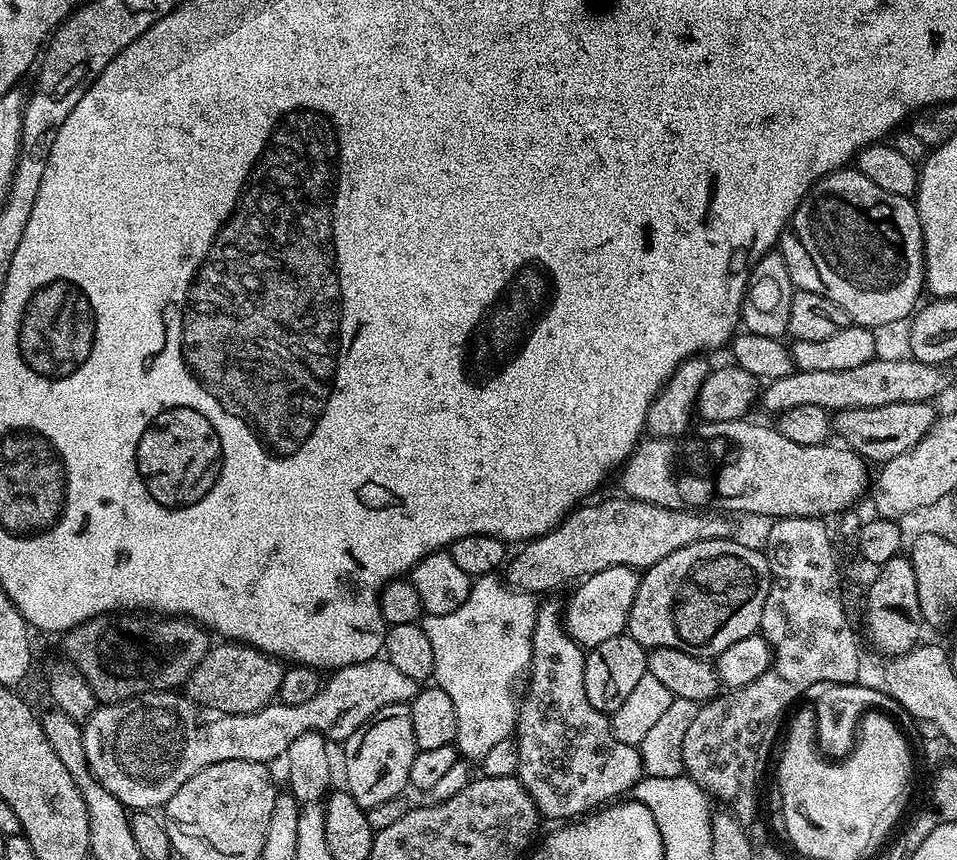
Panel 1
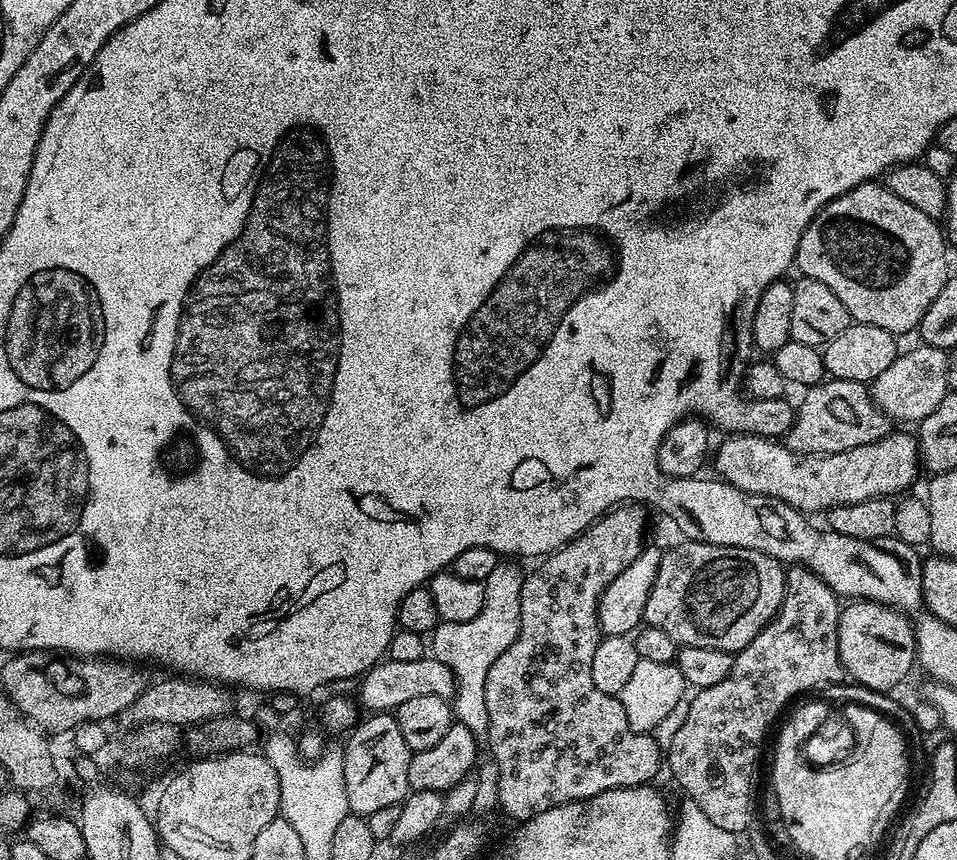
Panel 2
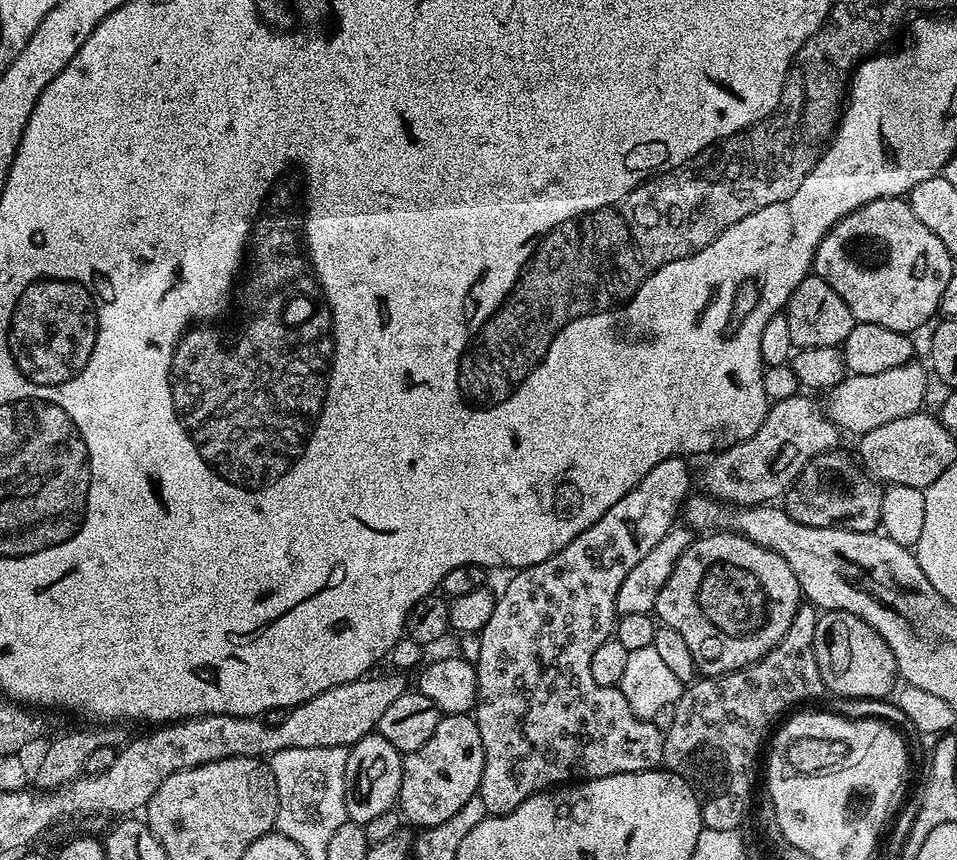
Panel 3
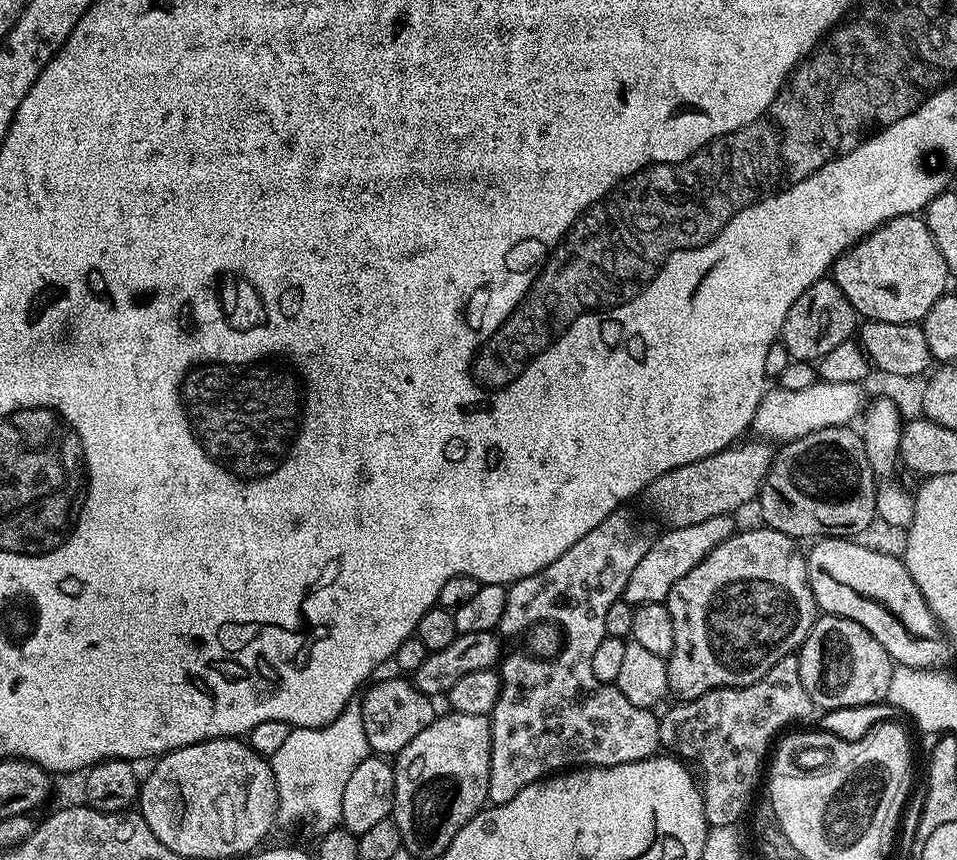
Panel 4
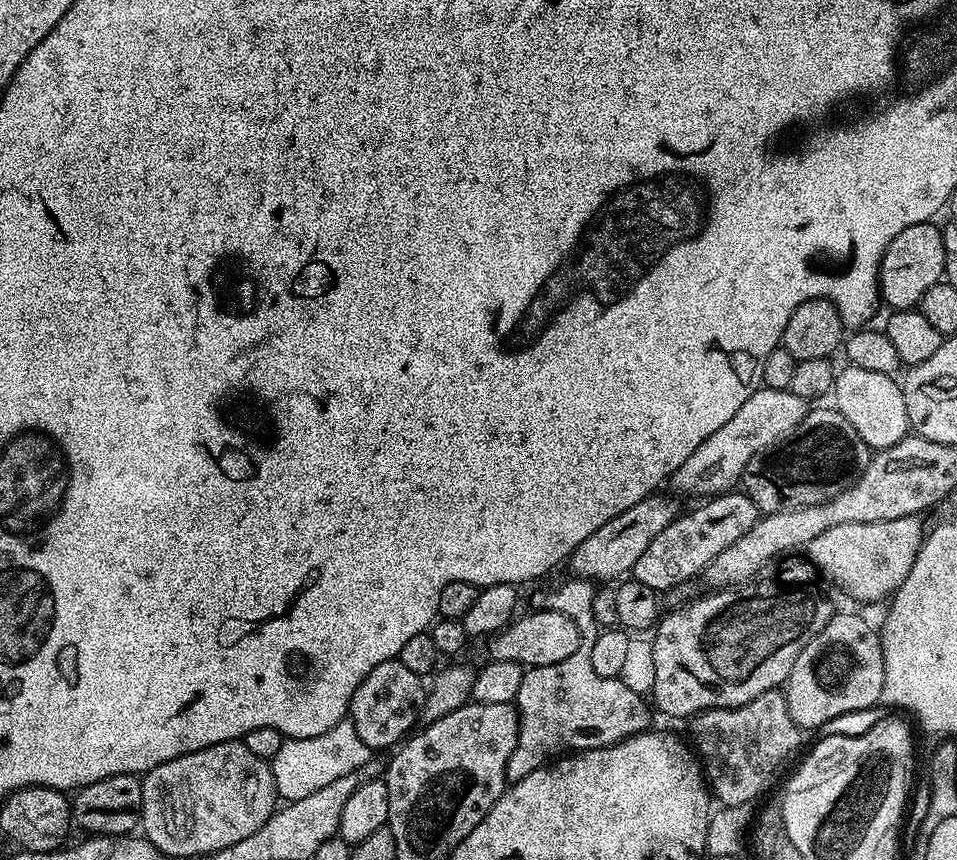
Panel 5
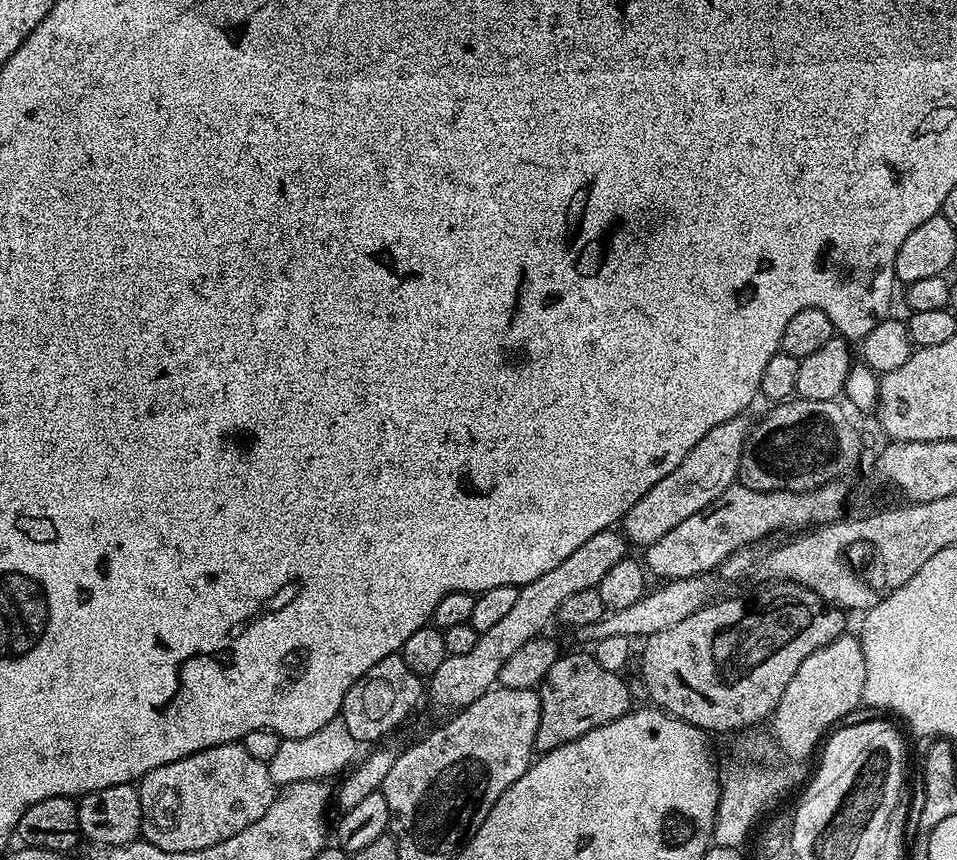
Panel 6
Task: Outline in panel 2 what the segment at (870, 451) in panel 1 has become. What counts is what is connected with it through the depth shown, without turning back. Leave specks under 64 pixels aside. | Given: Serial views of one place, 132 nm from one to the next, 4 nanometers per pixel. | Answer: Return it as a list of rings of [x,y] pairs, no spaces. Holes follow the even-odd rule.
[[[825,379],[807,389],[804,401],[794,412],[792,427],[786,433],[786,445],[791,452],[800,452],[804,456],[829,456],[842,450],[854,450],[854,446],[870,446],[870,442],[878,442],[893,431],[893,421],[872,401],[869,385],[853,380]]]

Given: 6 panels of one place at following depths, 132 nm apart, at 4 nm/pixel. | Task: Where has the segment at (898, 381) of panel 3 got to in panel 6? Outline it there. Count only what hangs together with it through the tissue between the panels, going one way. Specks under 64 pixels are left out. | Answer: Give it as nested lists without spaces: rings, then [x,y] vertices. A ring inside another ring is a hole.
[[[739,415],[722,422],[722,426],[714,426],[714,430],[710,430],[710,434],[706,434],[706,438],[702,438],[702,442],[698,442],[698,446],[694,446],[690,454],[686,454],[686,458],[662,478],[662,482],[650,486],[650,490],[630,506],[622,521],[622,531],[629,545],[647,546],[658,542],[662,534],[674,530],[674,526],[690,518],[690,514],[698,514],[702,506],[710,506],[718,494],[737,483],[742,450],[750,431],[749,421],[744,419]]]

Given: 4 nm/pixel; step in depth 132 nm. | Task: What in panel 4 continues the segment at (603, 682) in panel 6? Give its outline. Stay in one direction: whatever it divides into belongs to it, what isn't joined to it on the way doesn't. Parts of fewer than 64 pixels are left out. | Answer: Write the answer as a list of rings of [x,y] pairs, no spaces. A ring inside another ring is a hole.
[[[623,507],[617,512],[611,512],[602,523],[594,526],[594,530],[590,530],[590,534],[578,538],[578,542],[574,542],[574,546],[570,546],[562,558],[554,558],[554,562],[538,570],[538,574],[517,580],[508,588],[499,635],[506,638],[516,636],[519,632],[524,634],[533,625],[548,621],[549,624],[555,624],[562,633],[562,647],[548,659],[539,659],[522,650],[513,656],[505,655],[499,661],[500,693],[490,717],[492,745],[488,799],[492,804],[510,802],[518,790],[526,790],[526,786],[535,780],[543,780],[546,776],[573,766],[609,768],[626,762],[638,762],[661,751],[660,721],[654,718],[650,708],[634,706],[615,684],[598,682],[598,678],[594,678],[592,665],[598,642],[602,642],[608,635],[606,613],[616,600],[623,597],[626,582],[630,582],[634,566],[642,562],[642,554],[646,554],[650,543],[650,536],[632,521],[628,511],[627,507]]]

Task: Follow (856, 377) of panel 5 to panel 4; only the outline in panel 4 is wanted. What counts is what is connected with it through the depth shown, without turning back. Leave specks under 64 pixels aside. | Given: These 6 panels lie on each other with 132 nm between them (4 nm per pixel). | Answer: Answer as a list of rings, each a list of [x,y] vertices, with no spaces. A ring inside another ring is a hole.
[[[875,397],[865,409],[862,416],[863,426],[860,433],[866,446],[866,456],[870,461],[876,483],[876,515],[884,523],[900,530],[907,529],[913,522],[915,495],[909,492],[896,480],[891,480],[900,464],[901,434],[904,419],[895,402],[886,397]]]

